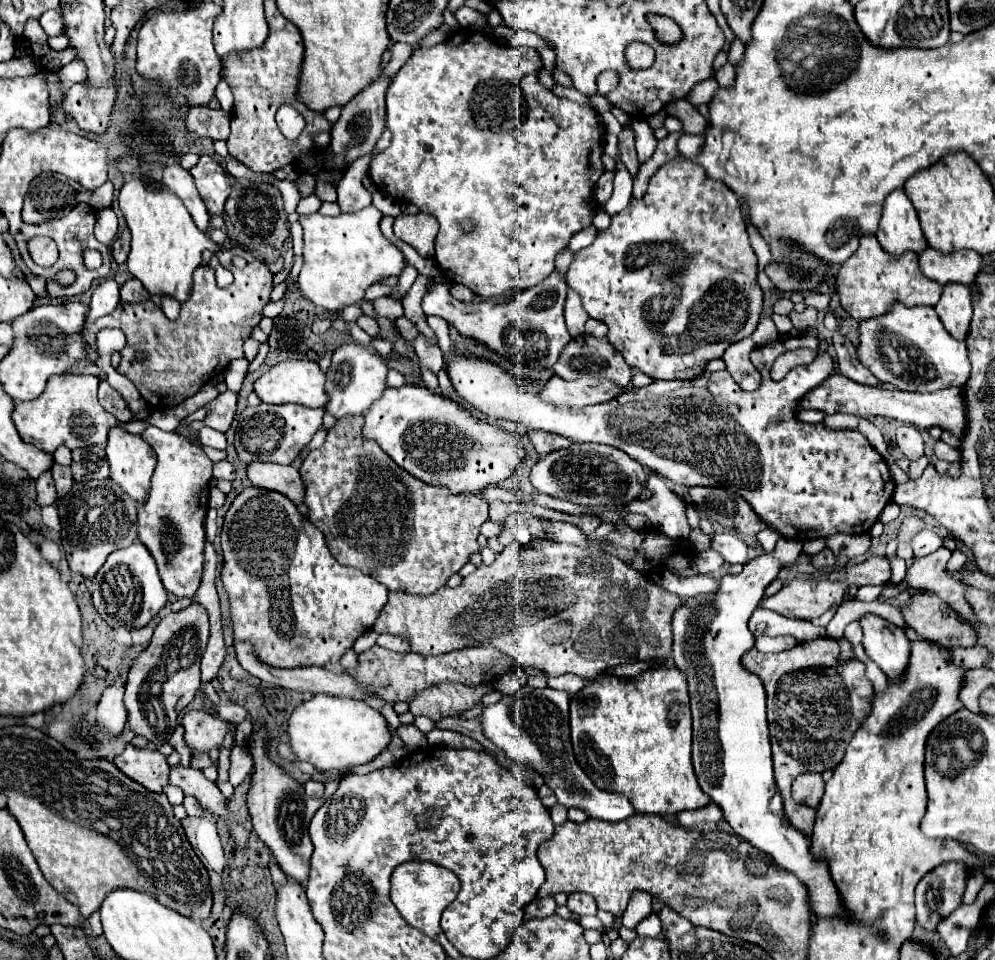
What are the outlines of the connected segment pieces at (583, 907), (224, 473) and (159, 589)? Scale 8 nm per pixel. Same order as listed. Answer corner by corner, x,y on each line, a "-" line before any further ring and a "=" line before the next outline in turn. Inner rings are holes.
583,892
569,894
567,908
569,908
573,914
577,914
577,916
595,916
595,914
597,914
597,904
595,904
595,900
593,900
589,894
583,894
=
227,460
215,462
213,464
213,478
223,478
223,480
233,480
235,478
235,470
=
141,542
115,550
93,578
93,606
111,628
137,630
147,626
167,604
167,592
157,574
155,560

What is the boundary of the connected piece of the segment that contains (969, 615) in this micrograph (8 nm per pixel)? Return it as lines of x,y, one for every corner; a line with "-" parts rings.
939,548
933,554
927,554
923,558
913,558
913,564
907,570
907,576
901,582
899,590
903,590
905,584
909,584
911,588
929,590
929,592
937,594
941,600
945,600
965,620
975,620
971,606
965,602
965,594
967,594
969,586
961,580
955,580
945,570
949,556
951,556
949,548

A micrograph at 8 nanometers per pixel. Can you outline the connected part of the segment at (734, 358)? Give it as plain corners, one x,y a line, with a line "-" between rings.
743,338
735,344
731,344
723,354
723,360
727,364
727,372
733,376
733,380
745,392
753,392
761,384
761,376
749,360
749,354
753,348
755,348
755,342
751,338

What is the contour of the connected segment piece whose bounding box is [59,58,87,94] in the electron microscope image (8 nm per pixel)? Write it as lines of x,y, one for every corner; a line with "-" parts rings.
75,58
71,64
67,64
59,70
59,76
63,82
63,94
65,94
75,82
83,82
87,78
87,66
83,64
83,60

